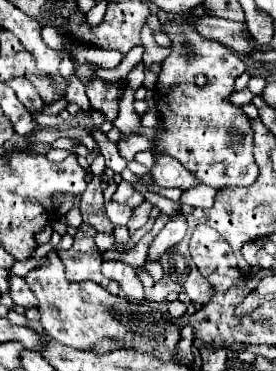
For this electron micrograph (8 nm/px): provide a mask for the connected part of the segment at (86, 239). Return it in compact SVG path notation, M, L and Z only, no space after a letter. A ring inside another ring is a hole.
M82 224L76 232L74 246L70 250L58 250L58 256L64 264L66 278L72 282L92 280L106 288L110 294L118 294L118 282L104 278L100 266L104 262L102 252L94 244L96 230L90 224Z

